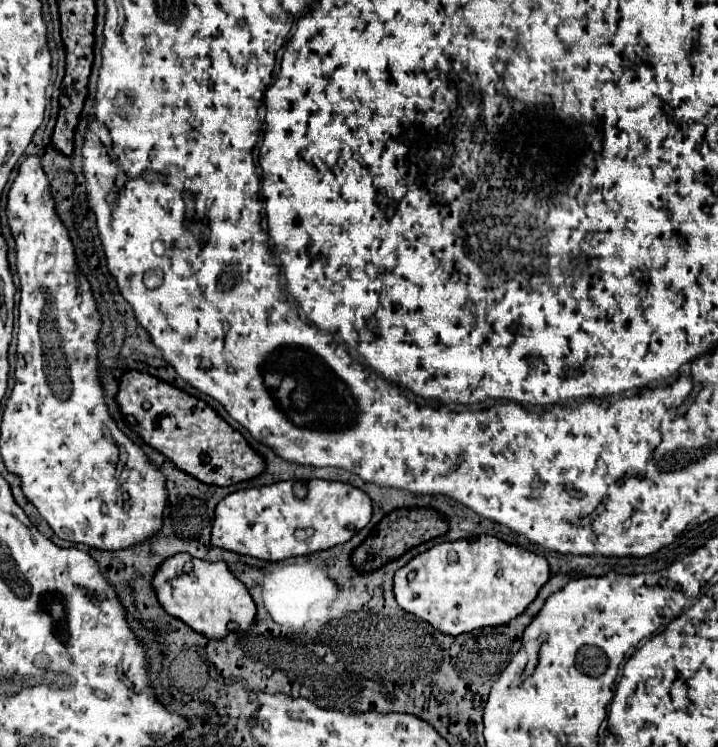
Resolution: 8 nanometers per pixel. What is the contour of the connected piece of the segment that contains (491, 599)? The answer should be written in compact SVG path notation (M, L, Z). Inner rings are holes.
M483 535L475 543L467 539L447 541L419 553L395 573L393 593L407 613L435 625L441 633L461 635L515 619L531 605L547 581L549 565L545 557Z

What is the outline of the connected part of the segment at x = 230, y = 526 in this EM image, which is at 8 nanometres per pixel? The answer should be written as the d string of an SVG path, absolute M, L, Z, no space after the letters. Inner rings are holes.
M281 481L267 487L241 489L227 495L215 509L210 543L239 555L265 561L283 561L297 555L309 555L321 549L349 541L371 521L371 499L365 491L341 481L309 481L309 495L299 501L293 497L293 481ZM297 529L313 529L303 541L295 537Z

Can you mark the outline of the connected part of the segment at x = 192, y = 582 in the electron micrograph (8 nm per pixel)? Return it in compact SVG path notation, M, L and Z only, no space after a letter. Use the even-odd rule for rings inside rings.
M179 553L163 561L163 565L157 569L153 577L153 587L163 609L169 615L181 619L193 631L205 635L207 639L223 639L229 633L229 623L237 623L243 631L249 631L255 623L255 603L247 587L227 569L225 563L209 563L189 557L187 553ZM189 561L193 565L193 571L187 575L183 573L183 565Z

